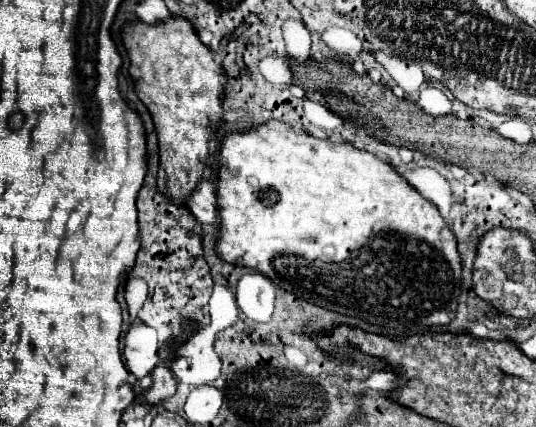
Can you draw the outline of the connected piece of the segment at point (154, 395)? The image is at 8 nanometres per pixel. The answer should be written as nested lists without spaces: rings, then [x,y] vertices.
[[[170,355],[166,361],[162,361],[162,363],[150,373],[152,385],[150,385],[150,391],[144,391],[144,393],[138,397],[140,403],[156,405],[156,403],[160,403],[162,399],[172,397],[172,395],[176,393],[176,379],[174,379],[174,377],[170,375],[170,371],[168,371],[170,361],[172,361],[172,355]]]

